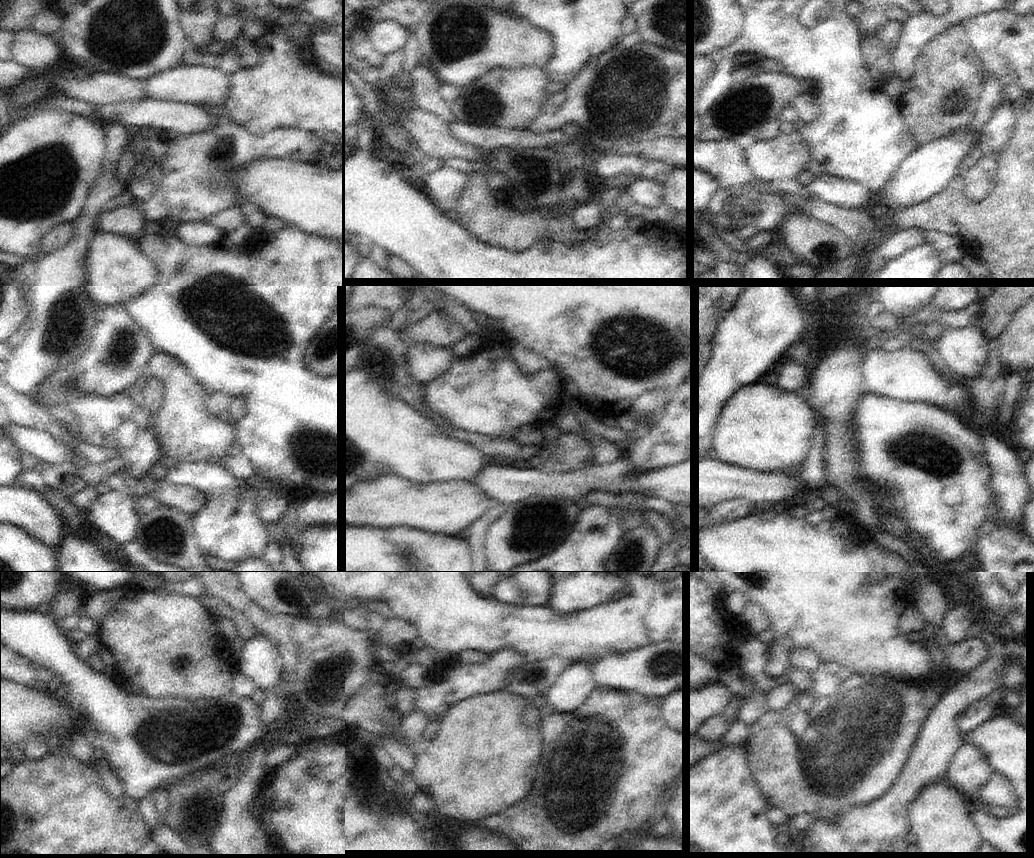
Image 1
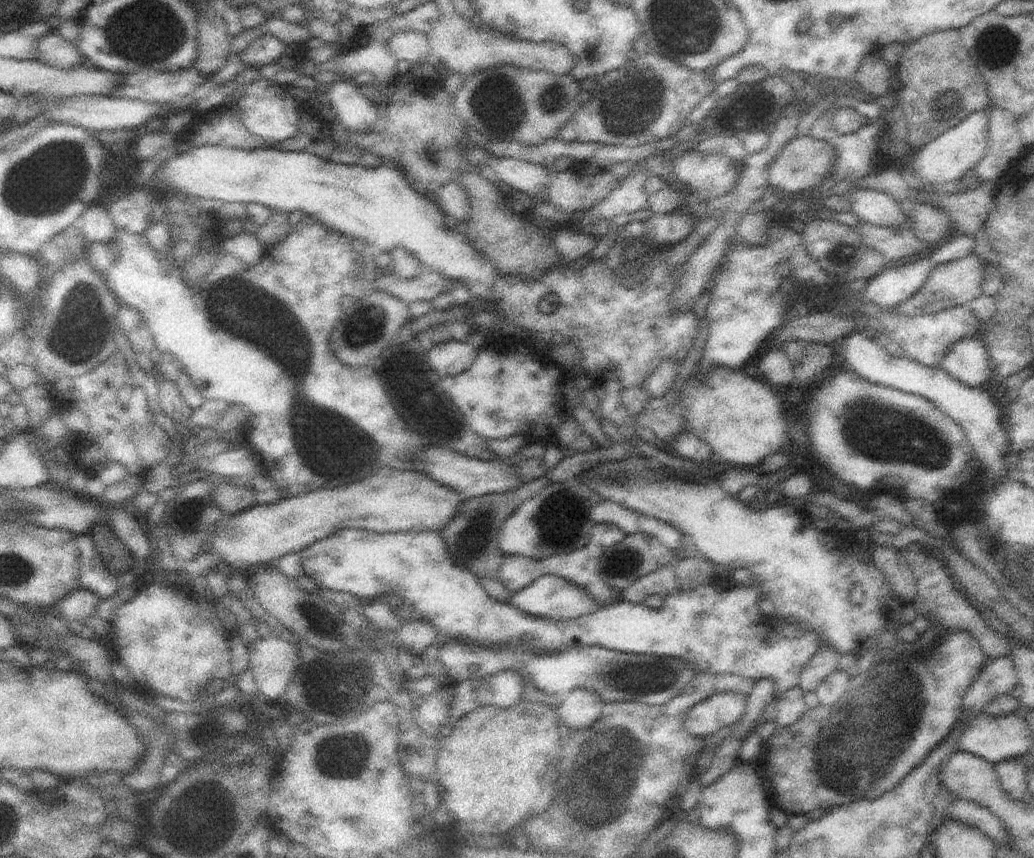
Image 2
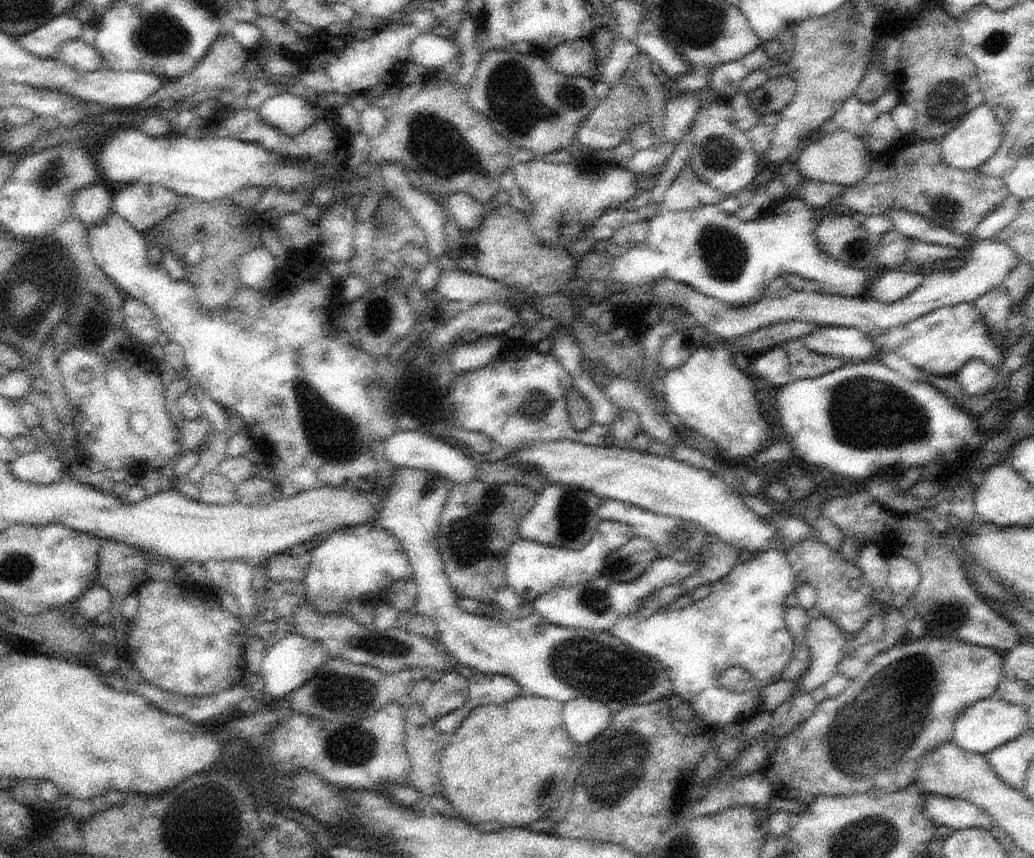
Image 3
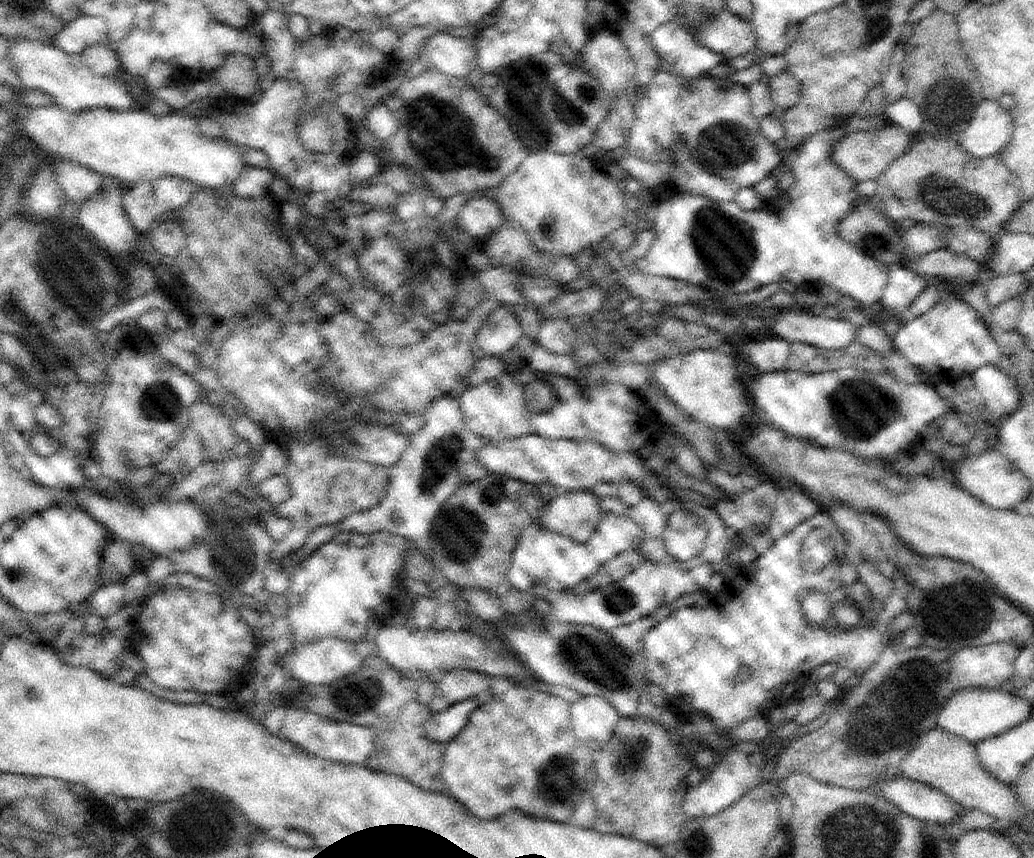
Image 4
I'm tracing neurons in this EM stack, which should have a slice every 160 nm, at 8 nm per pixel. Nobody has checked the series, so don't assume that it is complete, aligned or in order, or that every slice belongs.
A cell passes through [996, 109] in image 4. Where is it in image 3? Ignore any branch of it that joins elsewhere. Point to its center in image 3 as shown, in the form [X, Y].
[975, 141]

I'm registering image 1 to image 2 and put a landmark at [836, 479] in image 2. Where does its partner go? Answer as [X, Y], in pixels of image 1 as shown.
[845, 480]

